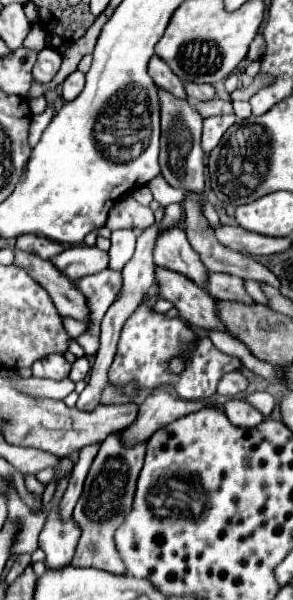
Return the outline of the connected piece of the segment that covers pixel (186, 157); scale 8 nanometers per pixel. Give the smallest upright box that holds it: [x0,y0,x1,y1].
[158,89,204,193]

